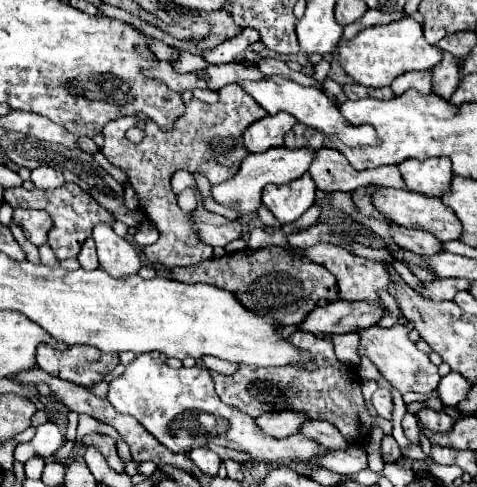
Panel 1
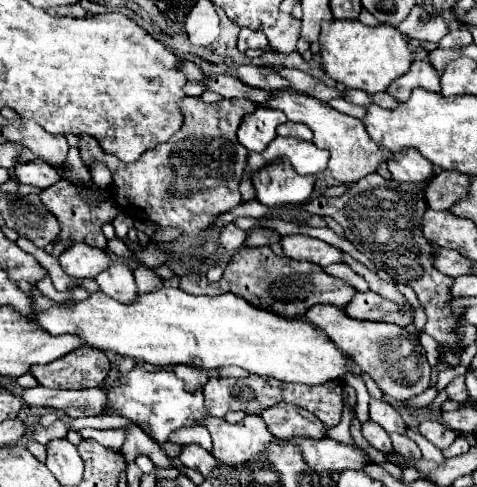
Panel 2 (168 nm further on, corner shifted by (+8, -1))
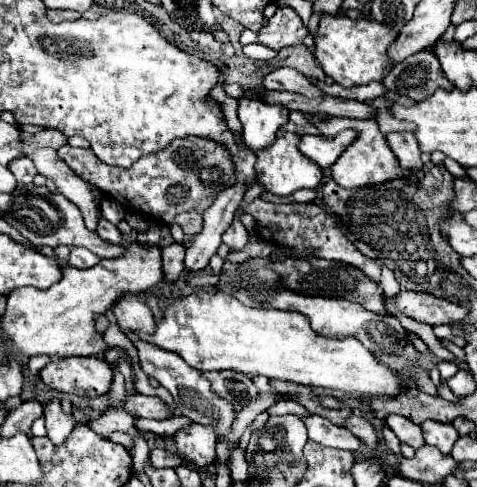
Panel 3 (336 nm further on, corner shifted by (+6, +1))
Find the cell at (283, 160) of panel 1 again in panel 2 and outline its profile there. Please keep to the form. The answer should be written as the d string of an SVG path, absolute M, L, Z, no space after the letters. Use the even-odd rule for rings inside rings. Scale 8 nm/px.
M276 138L264 152L250 152L246 170L250 176L260 172L260 168L266 168L274 160L288 160L292 168L298 174L318 174L326 170L328 164L328 152L316 148L312 142L298 140L298 138Z

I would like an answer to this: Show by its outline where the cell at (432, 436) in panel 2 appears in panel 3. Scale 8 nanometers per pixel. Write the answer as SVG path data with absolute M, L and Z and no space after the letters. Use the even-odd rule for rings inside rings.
M424 422L422 424L424 440L430 446L436 446L442 454L450 454L454 442L458 440L458 432L452 424L438 424L438 422Z

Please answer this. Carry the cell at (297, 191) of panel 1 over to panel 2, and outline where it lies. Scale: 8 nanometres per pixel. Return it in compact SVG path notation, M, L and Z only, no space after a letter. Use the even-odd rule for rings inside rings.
M276 160L254 176L256 200L268 208L292 210L312 194L316 176L300 176L286 160Z

